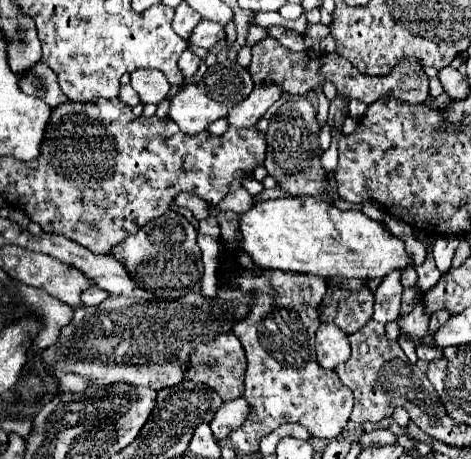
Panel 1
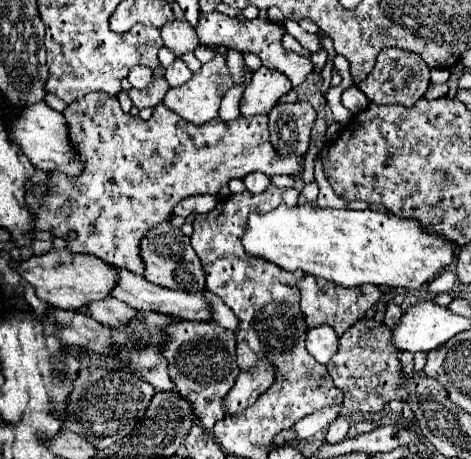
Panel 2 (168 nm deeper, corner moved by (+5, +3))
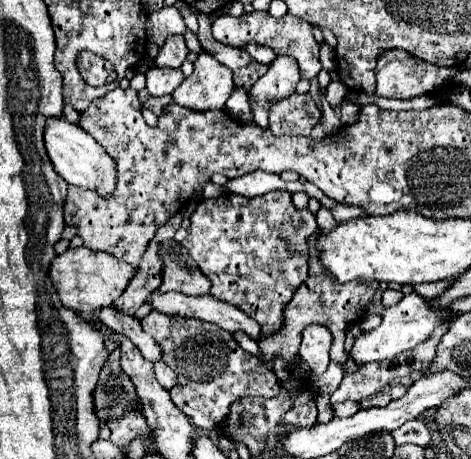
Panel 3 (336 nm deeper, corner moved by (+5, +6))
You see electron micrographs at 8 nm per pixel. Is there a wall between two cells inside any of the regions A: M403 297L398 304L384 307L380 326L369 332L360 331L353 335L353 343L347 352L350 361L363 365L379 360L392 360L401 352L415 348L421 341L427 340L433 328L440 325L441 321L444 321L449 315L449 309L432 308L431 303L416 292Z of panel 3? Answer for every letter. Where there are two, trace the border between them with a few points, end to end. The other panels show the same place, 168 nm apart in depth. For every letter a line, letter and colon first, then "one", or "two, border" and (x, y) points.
A: one

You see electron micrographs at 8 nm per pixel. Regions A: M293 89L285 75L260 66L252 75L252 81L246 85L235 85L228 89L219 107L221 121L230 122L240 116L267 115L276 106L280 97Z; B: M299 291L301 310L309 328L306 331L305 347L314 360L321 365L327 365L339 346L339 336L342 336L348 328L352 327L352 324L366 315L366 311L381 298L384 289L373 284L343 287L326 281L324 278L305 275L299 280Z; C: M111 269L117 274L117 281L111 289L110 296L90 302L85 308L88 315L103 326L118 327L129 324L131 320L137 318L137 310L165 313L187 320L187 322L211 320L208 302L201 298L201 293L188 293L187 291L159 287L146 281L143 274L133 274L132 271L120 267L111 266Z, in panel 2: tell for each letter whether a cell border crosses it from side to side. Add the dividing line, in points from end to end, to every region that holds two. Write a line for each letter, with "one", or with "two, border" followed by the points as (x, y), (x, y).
A: two, border (246, 87), (238, 103), (238, 110), (241, 115)
B: two, border (309, 328), (318, 324), (327, 324), (338, 336)
C: two, border (110, 296), (125, 302), (136, 310)

